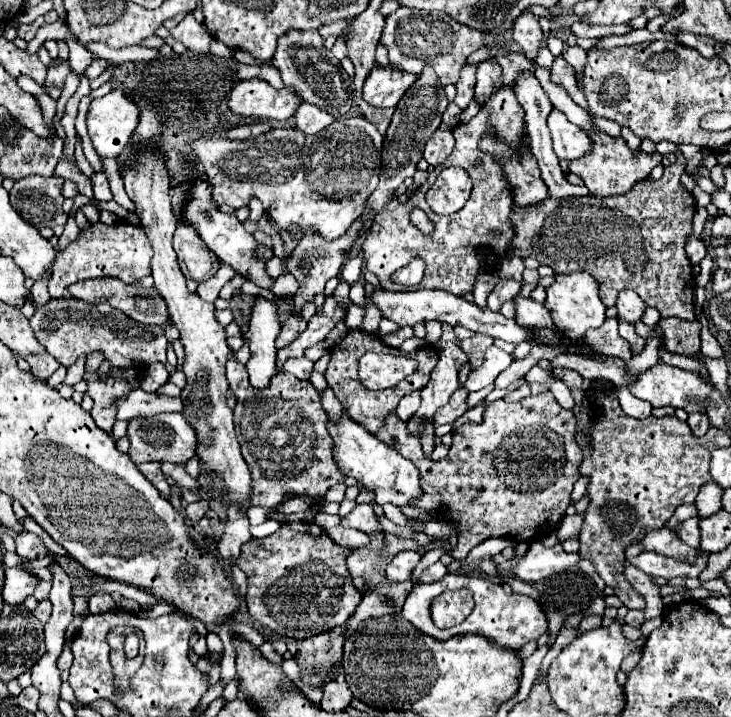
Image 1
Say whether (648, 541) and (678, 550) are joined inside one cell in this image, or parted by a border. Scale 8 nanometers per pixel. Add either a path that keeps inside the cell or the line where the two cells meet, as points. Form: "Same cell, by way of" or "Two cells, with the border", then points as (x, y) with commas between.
Same cell, by way of (663, 549)

